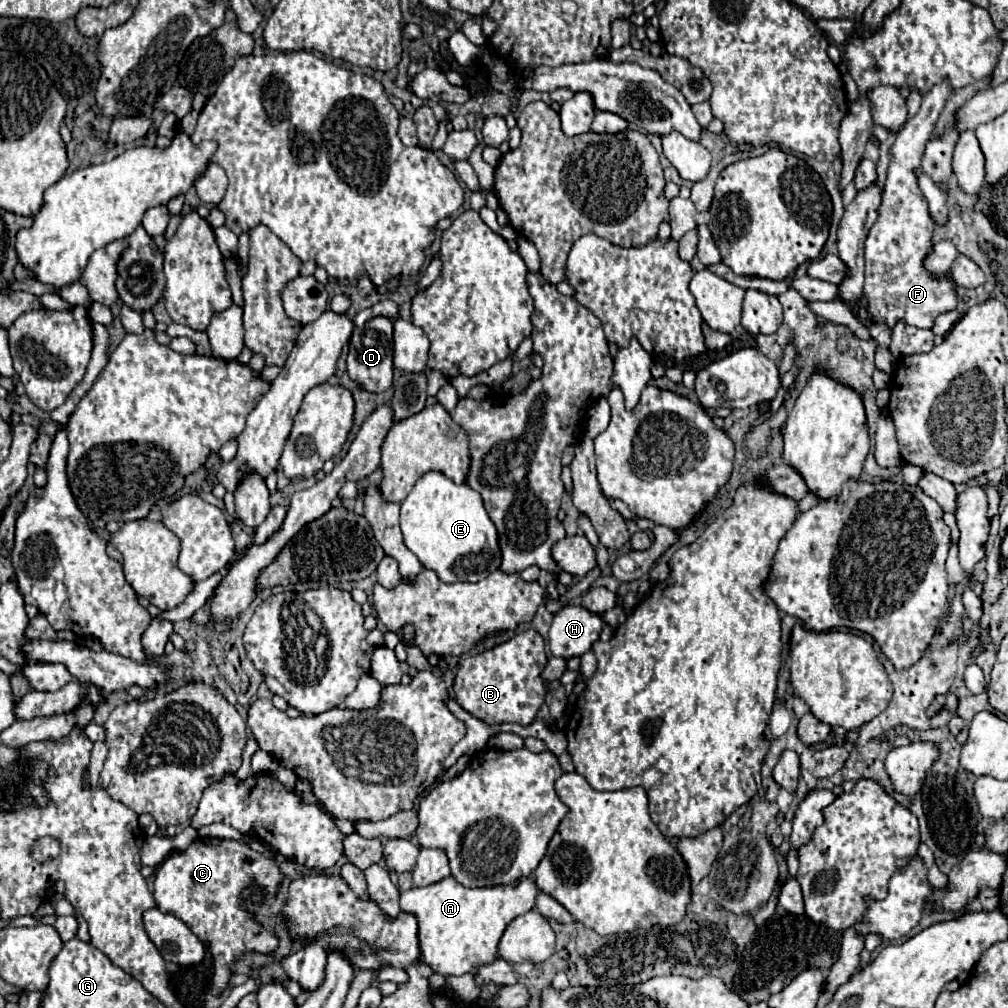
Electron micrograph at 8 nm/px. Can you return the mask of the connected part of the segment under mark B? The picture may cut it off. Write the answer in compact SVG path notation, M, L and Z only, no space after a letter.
M524 630L508 642L460 662L454 676L456 700L466 712L486 724L516 722L528 726L546 698L546 686L540 678L544 666L546 652L542 636L536 630Z

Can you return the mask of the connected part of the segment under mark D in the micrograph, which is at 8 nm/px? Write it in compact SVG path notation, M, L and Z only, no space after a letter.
M376 316L364 324L364 330L354 332L354 342L350 342L348 352L348 374L354 382L364 386L370 392L384 392L392 386L392 320L384 316Z

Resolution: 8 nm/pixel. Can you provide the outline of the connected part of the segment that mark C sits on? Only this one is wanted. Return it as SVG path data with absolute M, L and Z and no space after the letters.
M198 838L188 850L170 854L158 866L154 880L156 906L160 912L180 918L210 950L214 958L214 994L220 994L228 986L230 964L244 952L268 954L276 950L278 940L242 910L240 892L246 886L258 884L274 894L282 878L274 858L266 858L236 840L222 838Z

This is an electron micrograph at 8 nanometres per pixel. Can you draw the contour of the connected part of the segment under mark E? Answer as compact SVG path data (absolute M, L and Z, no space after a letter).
M426 472L416 482L402 502L400 528L404 544L444 582L478 582L488 576L492 566L494 570L500 568L498 532L482 504L482 496L468 484L454 484L442 472Z

